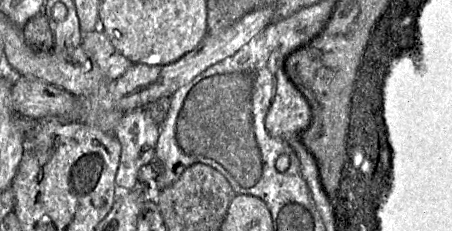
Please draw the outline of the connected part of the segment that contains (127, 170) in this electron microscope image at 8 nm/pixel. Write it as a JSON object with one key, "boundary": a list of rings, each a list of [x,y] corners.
{"boundary":[[[143,109],[124,113],[112,133],[121,145],[115,182],[119,191],[135,189],[139,169],[155,156],[160,125]]]}

